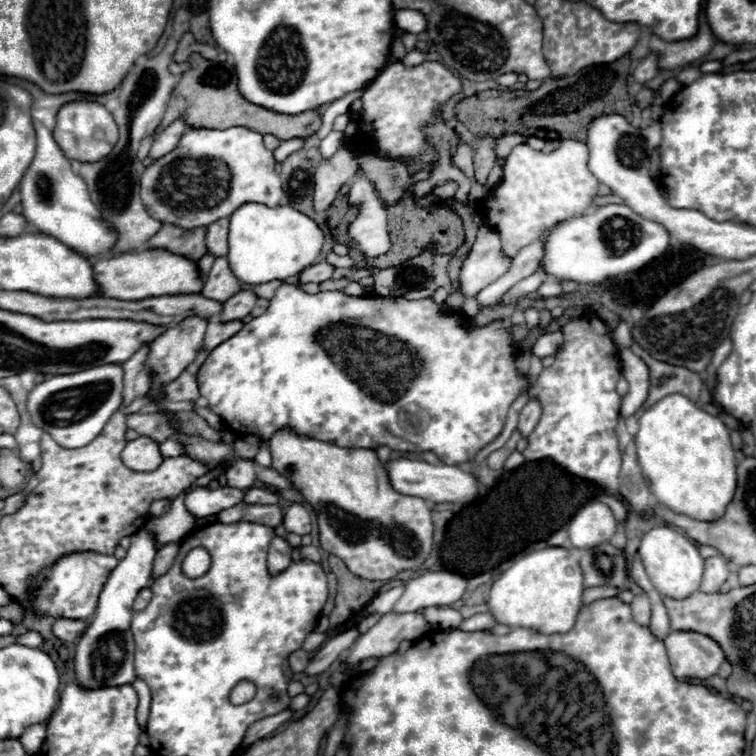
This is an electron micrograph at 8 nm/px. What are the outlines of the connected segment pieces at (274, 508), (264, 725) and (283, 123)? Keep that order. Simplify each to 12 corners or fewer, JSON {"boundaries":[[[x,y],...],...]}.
{"boundaries":[[[236,505],[242,521],[276,527],[282,523],[278,505]],[[292,709],[256,721],[242,747],[270,737],[294,717]],[[192,55],[158,125],[242,125],[310,137],[320,113],[284,115],[244,99],[236,73]]]}

